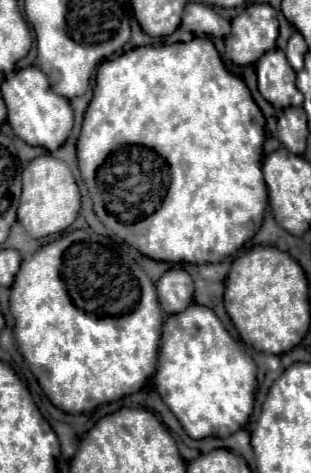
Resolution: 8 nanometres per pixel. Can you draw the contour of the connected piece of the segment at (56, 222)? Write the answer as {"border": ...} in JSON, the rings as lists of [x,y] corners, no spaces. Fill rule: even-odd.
{"border":[[[40,155],[32,159],[22,171],[22,197],[18,205],[18,221],[26,227],[30,237],[40,239],[68,229],[76,221],[78,211],[80,189],[74,181],[70,167],[52,155]]]}

